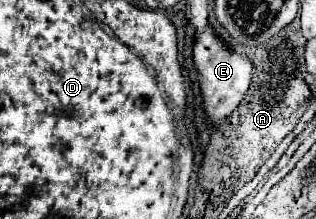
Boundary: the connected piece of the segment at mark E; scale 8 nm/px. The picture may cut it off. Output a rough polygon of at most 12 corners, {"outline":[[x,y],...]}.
{"outline":[[207,23],[193,45],[213,125],[243,101],[253,65]]}

